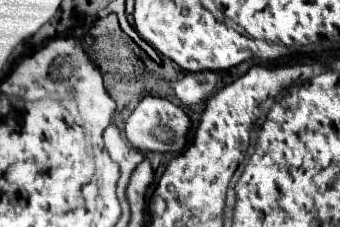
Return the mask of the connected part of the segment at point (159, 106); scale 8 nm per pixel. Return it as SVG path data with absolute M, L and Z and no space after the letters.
M144 97L136 109L128 115L124 121L124 133L130 145L138 151L160 151L160 153L178 153L186 145L186 133L190 129L190 119L188 115L174 103L162 97Z

